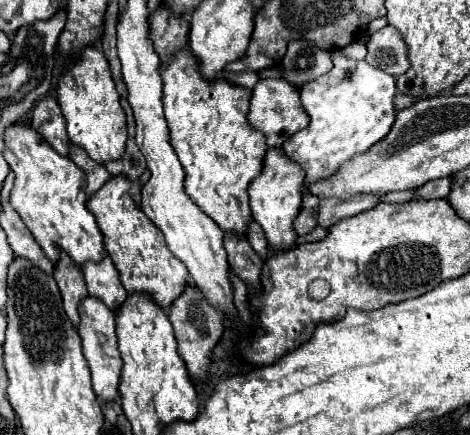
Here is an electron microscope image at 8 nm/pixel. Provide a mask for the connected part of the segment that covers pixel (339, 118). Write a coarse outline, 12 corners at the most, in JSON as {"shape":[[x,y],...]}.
{"shape":[[332,52],[300,88],[308,128],[284,142],[306,172],[300,236],[344,160],[388,136],[396,80]]}

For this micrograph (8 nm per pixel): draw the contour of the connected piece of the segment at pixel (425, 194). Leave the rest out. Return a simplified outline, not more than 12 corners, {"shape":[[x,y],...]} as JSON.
{"shape":[[450,178],[426,182],[414,198],[446,198]]}

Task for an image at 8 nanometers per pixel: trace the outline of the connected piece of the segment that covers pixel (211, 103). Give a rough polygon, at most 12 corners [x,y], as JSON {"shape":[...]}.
{"shape":[[188,48],[160,66],[186,194],[246,236],[264,134],[250,90],[198,74]]}

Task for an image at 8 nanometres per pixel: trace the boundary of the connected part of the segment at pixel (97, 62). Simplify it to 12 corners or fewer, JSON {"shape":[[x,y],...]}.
{"shape":[[98,48],[64,70],[68,136],[98,164],[128,140],[110,66]]}

